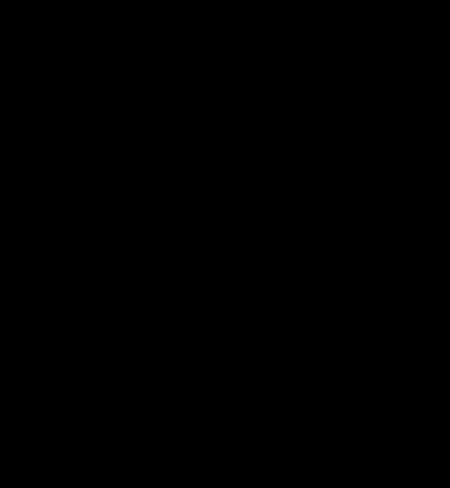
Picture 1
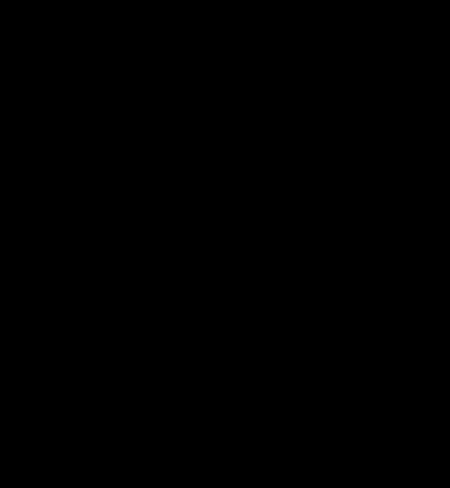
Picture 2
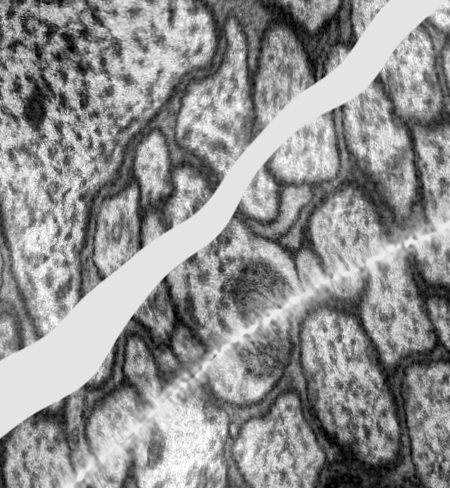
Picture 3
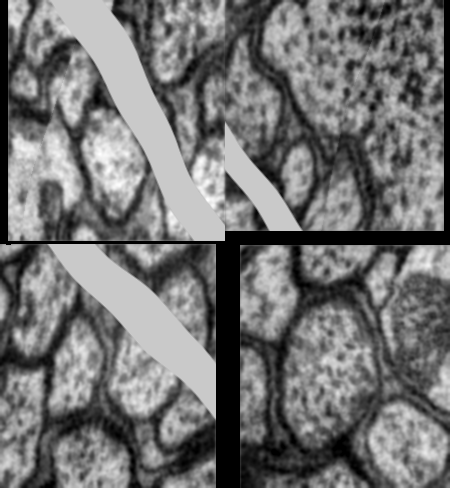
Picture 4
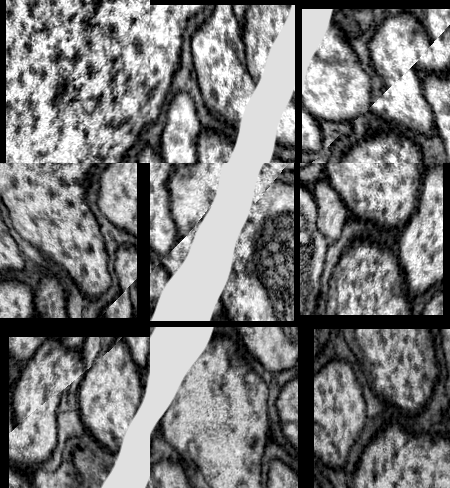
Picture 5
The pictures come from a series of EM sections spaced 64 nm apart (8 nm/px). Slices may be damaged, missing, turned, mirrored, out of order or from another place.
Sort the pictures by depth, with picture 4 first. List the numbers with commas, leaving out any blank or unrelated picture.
4, 5, 3

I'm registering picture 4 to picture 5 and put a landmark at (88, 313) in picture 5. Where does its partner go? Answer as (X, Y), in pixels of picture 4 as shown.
(178, 108)

